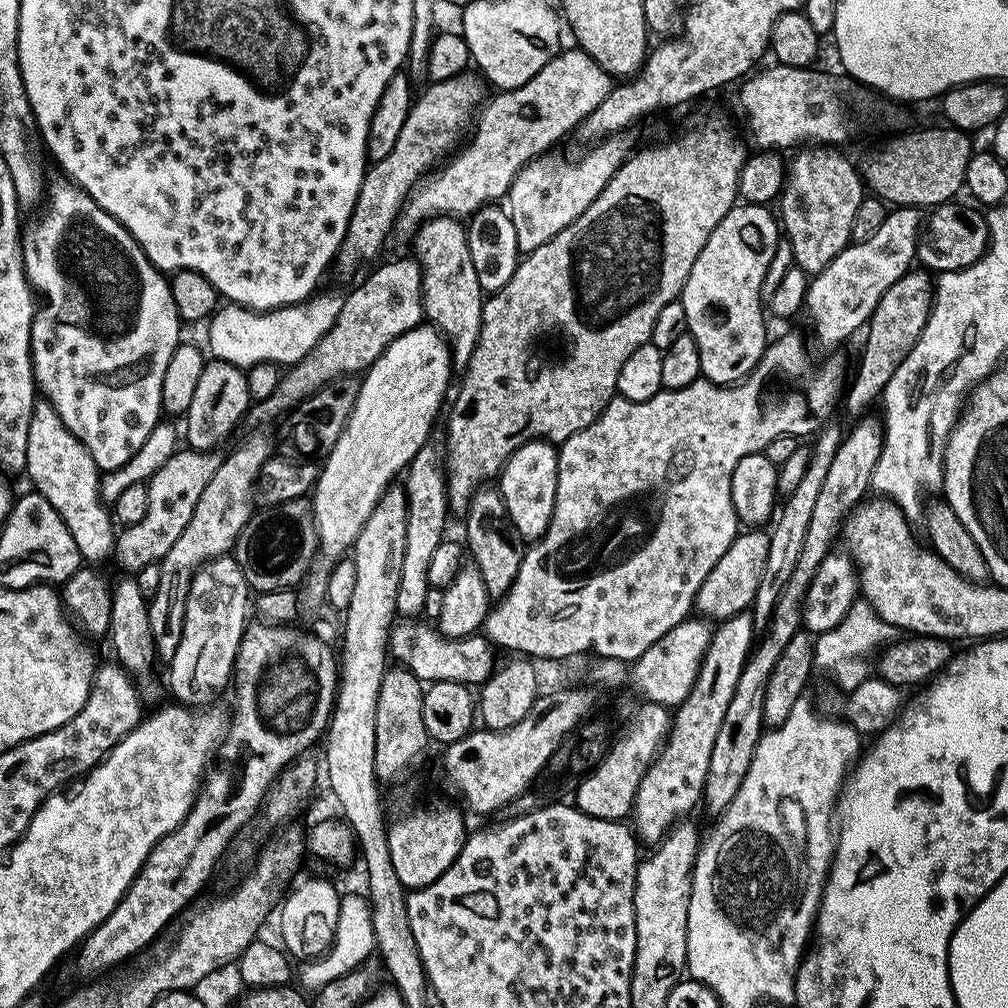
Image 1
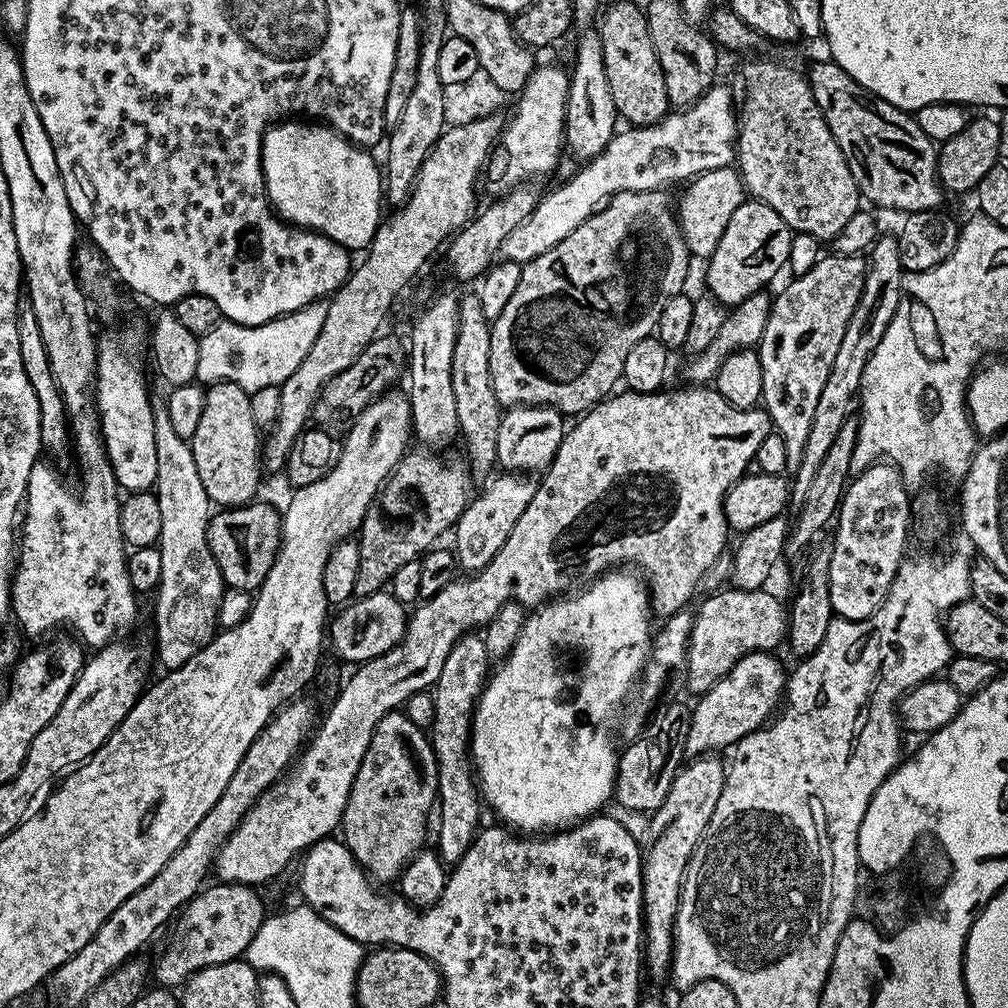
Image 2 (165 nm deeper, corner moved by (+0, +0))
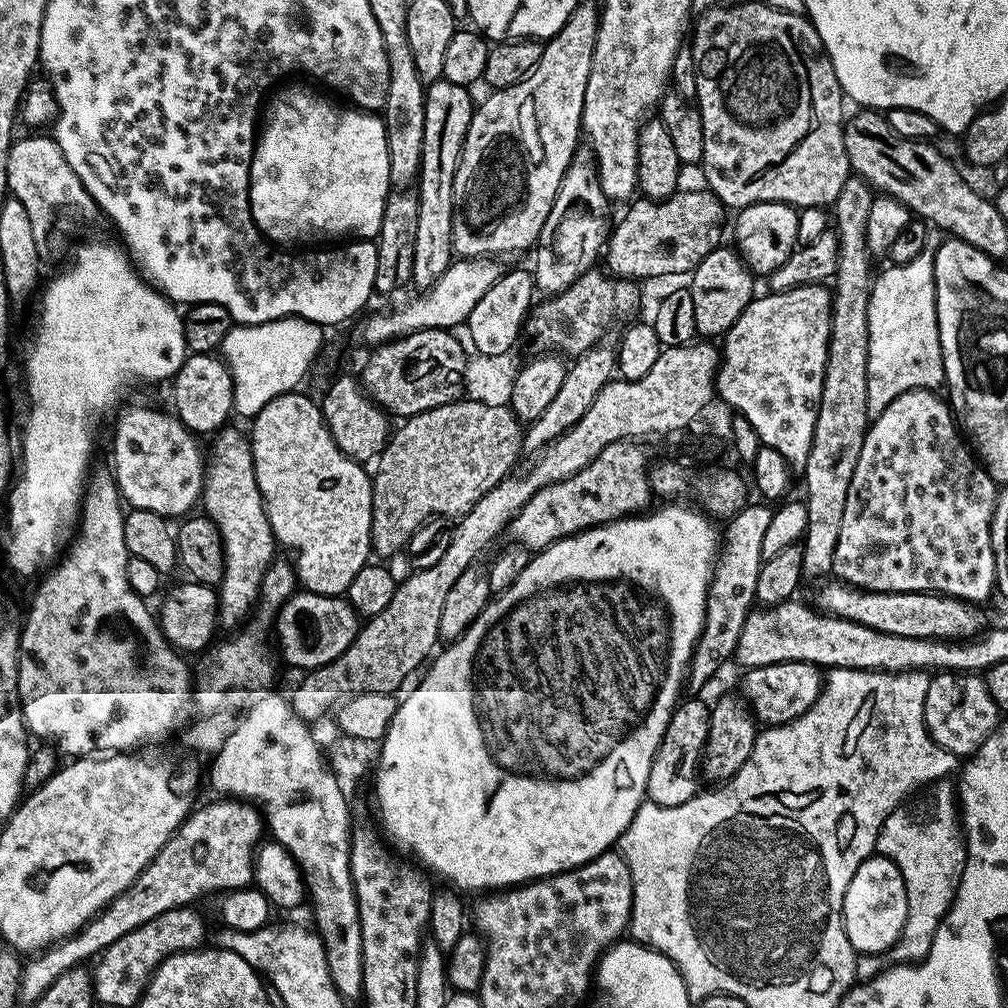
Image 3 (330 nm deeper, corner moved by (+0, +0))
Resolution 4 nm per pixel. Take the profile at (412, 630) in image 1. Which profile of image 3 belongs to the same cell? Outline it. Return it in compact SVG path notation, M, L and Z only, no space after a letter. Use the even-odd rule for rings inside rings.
M307 590L289 596L275 616L276 640L280 643L280 652L284 655L285 662L296 668L304 668L303 670L321 668L341 656L350 642L354 642L358 631L356 611L347 599L323 596Z

